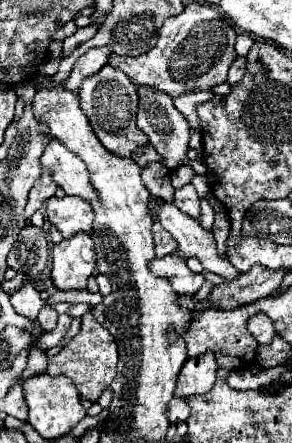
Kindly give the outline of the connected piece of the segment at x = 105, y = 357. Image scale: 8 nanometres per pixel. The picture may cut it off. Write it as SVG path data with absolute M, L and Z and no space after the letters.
M90 311L82 315L80 333L56 355L48 361L48 375L66 375L74 381L80 395L90 399L92 403L98 401L100 393L114 381L116 377L116 363L118 363L118 347L114 337L102 327Z

